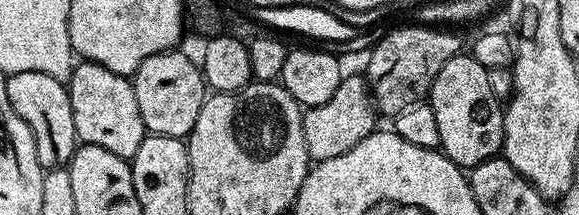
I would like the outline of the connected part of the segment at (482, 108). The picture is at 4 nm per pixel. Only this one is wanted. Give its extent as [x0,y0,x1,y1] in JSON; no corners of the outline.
[428,54,504,168]

